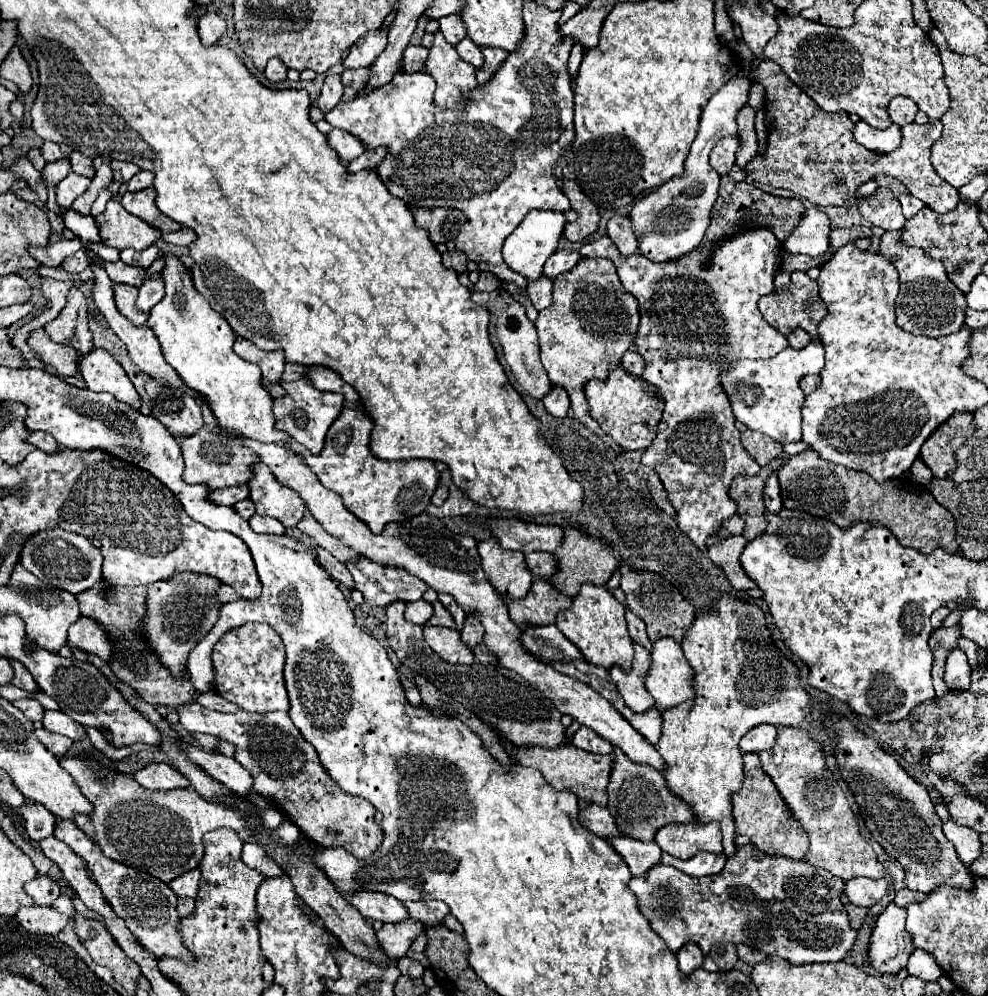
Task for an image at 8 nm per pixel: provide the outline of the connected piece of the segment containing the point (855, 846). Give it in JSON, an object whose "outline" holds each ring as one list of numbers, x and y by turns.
{"outline":[[781,726,775,746,759,752,759,758,763,770,771,776,771,780,783,794,789,810,793,810,795,818,799,818,803,828,809,832,811,846,805,858,809,864,829,870,843,880,857,876,883,878,883,866,879,864,873,848,863,840,857,816,849,806,841,782,833,772,827,770,825,752,817,740,813,740,801,728]]}

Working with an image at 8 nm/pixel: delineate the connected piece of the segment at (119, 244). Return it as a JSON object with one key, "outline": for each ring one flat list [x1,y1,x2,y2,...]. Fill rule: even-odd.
{"outline":[[109,200,107,210,95,218,99,226,99,234,103,244,113,246,117,250,133,248,137,252,151,246,155,240,161,238,159,230,143,222,141,218,129,214,119,200]]}

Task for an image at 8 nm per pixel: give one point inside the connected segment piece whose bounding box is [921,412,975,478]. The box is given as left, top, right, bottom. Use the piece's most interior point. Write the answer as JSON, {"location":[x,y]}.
{"location":[938,452]}

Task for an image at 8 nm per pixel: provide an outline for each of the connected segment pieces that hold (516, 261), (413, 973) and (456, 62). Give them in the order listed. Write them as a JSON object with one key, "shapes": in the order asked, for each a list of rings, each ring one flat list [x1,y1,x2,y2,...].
{"shapes":[[[531,210,523,222,513,230,513,234,507,236,503,244,503,258,509,268,523,274,527,280,535,280,543,276,543,264,551,254,555,254,559,240,565,230,565,216,563,212,551,212,551,210]],[[403,956,403,958,399,958,397,966,399,966,401,974,407,974,407,976,411,976,411,978,419,978,419,976,423,976,423,972,425,972,423,964,421,964,419,960,413,960,413,958,409,958,409,956]],[[435,32,425,72,435,78,435,104,445,110,463,110,467,106,465,96,479,86,475,66,461,60,455,46,447,44,441,32]]]}

